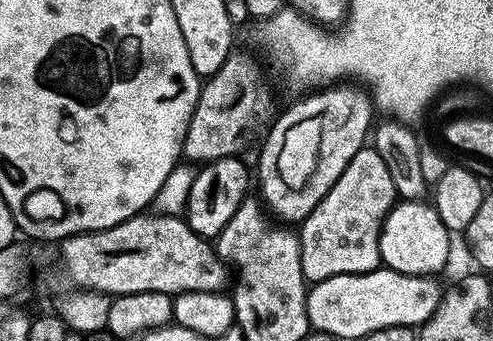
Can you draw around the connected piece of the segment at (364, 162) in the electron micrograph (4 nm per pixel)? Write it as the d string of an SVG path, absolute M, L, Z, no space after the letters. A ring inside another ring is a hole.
M372 146L360 148L358 154L350 158L346 170L342 170L342 178L338 178L338 182L330 186L322 202L318 202L318 206L314 206L312 213L299 225L300 257L305 281L325 280L338 274L373 272L381 267L380 227L397 200L394 182L390 179L390 170L386 170L386 162L382 162L382 154L378 154Z

